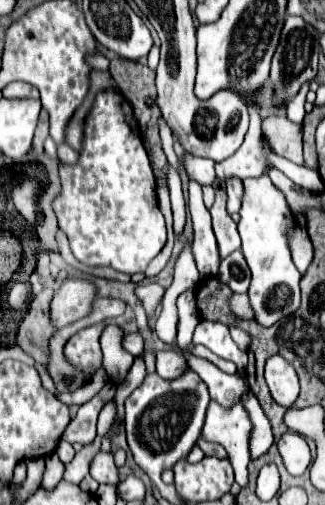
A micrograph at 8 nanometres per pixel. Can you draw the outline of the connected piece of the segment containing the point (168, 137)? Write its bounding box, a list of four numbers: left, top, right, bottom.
[158,117,179,168]

